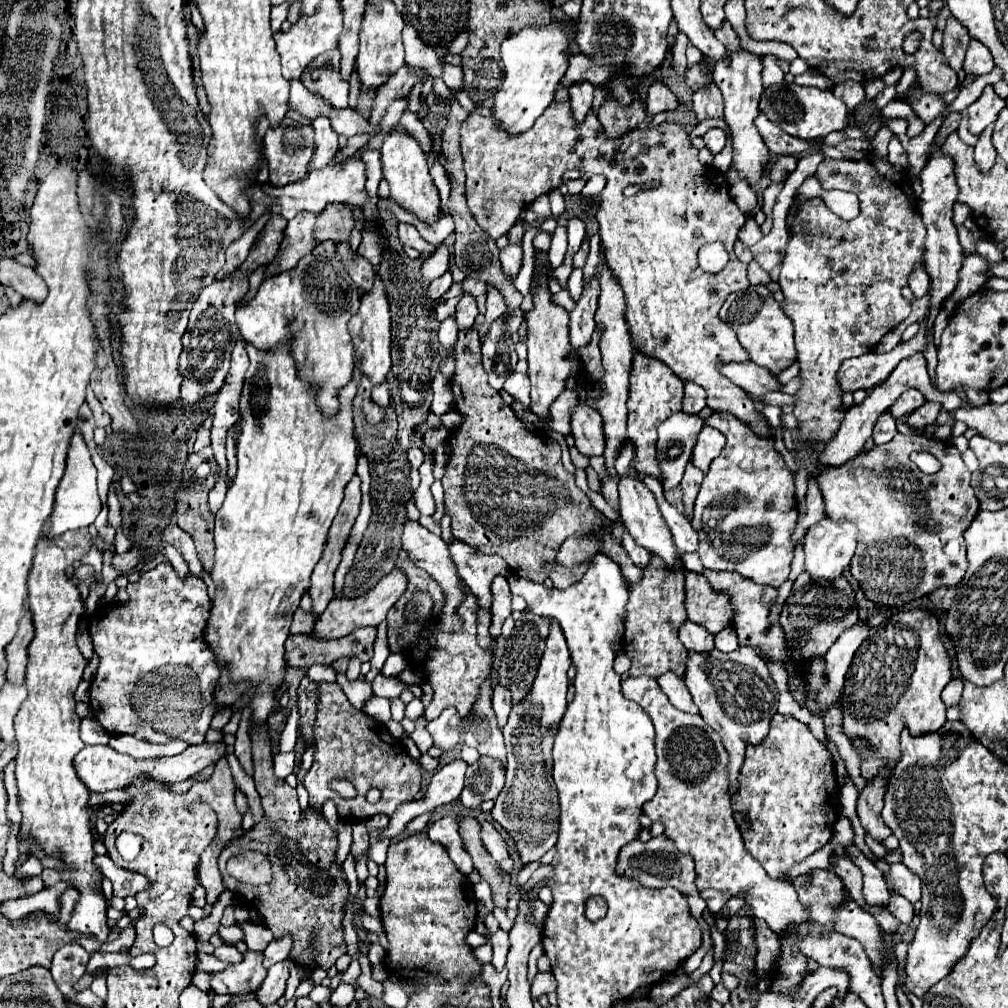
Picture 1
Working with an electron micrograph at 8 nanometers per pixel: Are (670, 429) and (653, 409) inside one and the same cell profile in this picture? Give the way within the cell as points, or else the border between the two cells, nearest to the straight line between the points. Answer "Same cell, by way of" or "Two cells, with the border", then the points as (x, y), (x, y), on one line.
Two cells, with the border (662, 483), (664, 476), (660, 473), (656, 453), (658, 427), (669, 416), (682, 411)

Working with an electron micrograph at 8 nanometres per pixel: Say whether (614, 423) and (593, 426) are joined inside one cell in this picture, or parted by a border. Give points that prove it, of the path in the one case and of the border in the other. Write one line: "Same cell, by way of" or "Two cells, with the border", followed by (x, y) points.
Two cells, with the border (596, 410), (600, 414), (600, 417), (602, 417), (604, 424), (605, 445), (604, 454), (602, 455), (602, 457)

